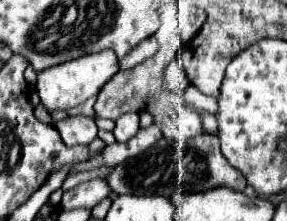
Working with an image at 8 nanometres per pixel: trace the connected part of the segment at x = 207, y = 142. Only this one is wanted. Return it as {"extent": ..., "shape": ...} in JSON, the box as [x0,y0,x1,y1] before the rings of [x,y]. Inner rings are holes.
{"extent":[107,131,247,195],"shape":[[[207,131],[187,141],[187,145],[173,149],[173,141],[161,137],[157,145],[139,153],[135,159],[127,159],[113,169],[107,177],[111,189],[115,193],[133,193],[133,195],[171,195],[171,193],[201,193],[205,189],[213,189],[217,185],[229,185],[237,191],[243,191],[247,181],[243,173],[237,173],[233,165],[229,165],[219,149],[219,139]]]}

